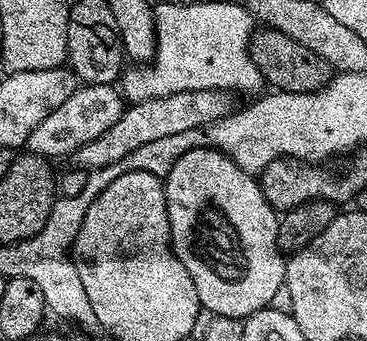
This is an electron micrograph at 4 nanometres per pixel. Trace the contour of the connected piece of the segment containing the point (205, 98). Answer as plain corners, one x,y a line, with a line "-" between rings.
180,91
179,94
134,101
122,111
119,121
111,129
73,153
72,163
84,170
106,168
147,142
203,128
228,114
229,107
224,98
227,99
220,91

